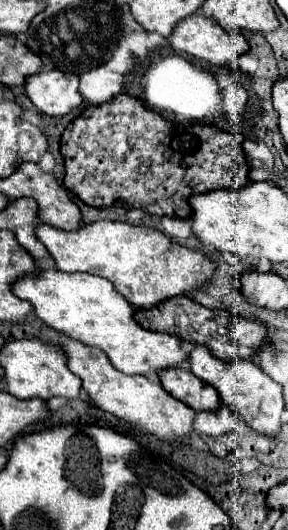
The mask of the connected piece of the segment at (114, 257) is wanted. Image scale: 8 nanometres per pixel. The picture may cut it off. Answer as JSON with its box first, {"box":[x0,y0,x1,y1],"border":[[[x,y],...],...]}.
{"box":[35,220,215,308],"border":[[[97,220],[75,232],[67,232],[49,224],[39,224],[35,234],[45,244],[59,270],[103,276],[111,280],[119,294],[123,294],[135,308],[149,308],[165,298],[197,290],[215,272],[215,264],[201,252],[183,248],[163,232],[145,226]]]}

